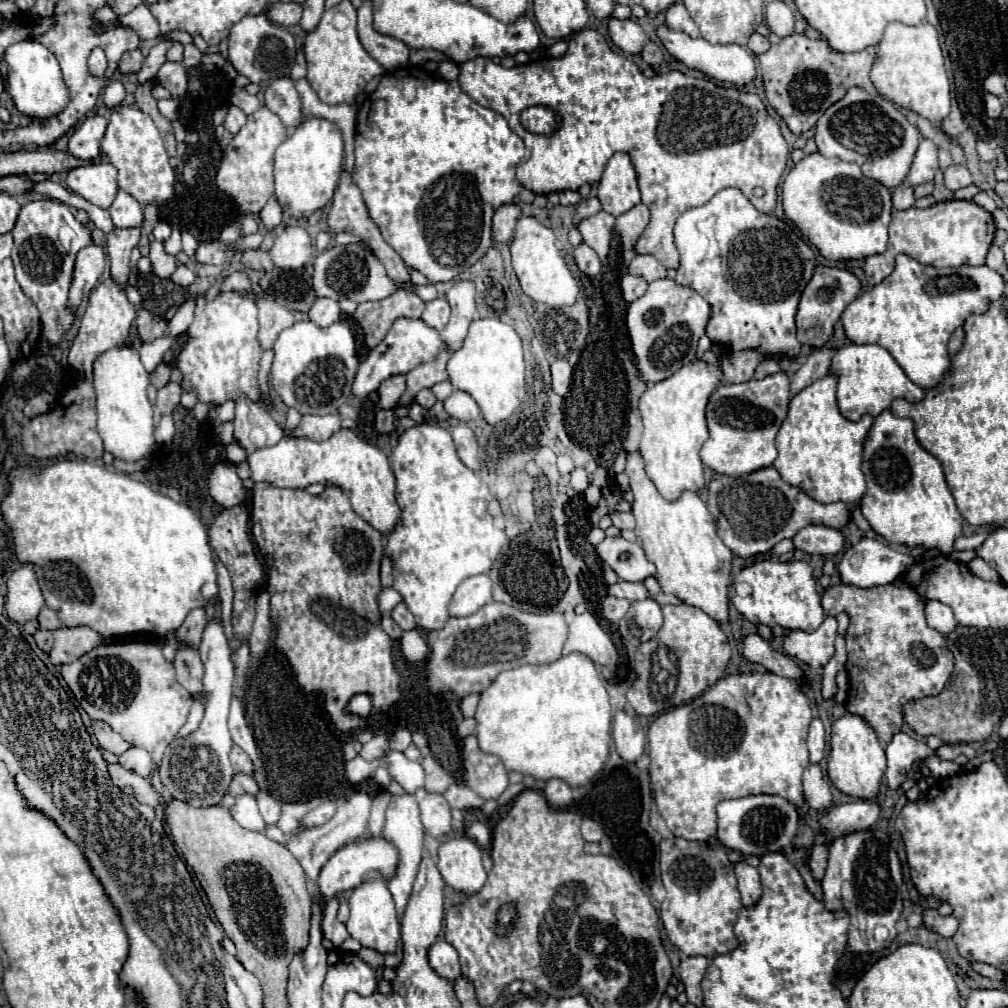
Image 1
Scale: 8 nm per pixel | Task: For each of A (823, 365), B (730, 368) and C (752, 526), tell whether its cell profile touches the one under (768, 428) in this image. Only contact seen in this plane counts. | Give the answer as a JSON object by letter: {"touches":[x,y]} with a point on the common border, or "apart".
{"A":{"touches":[789,386]},"B":{"touches":[739,382]},"C":{"touches":[743,474]}}

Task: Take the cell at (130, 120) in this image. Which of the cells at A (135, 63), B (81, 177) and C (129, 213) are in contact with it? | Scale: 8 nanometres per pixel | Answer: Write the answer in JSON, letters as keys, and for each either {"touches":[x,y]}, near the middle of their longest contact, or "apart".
{"A":"apart","B":{"touches":[116,170]},"C":{"touches":[131,195]}}

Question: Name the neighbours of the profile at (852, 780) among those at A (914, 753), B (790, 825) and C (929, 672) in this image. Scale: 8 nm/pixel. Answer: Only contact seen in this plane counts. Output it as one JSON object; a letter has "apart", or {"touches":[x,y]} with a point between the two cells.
{"A":{"touches":[885,764]},"B":"apart","C":{"touches":[870,726]}}

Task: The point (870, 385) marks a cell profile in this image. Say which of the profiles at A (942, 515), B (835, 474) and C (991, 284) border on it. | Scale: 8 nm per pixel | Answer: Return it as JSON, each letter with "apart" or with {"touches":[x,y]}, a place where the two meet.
{"A":{"touches":[881,412]},"B":{"touches":[838,405]},"C":{"touches":[894,358]}}

